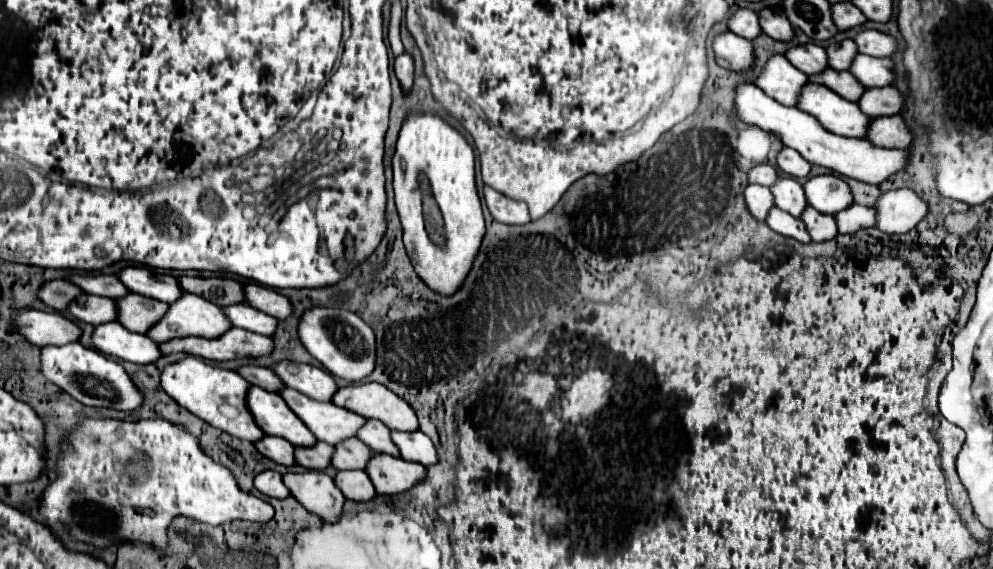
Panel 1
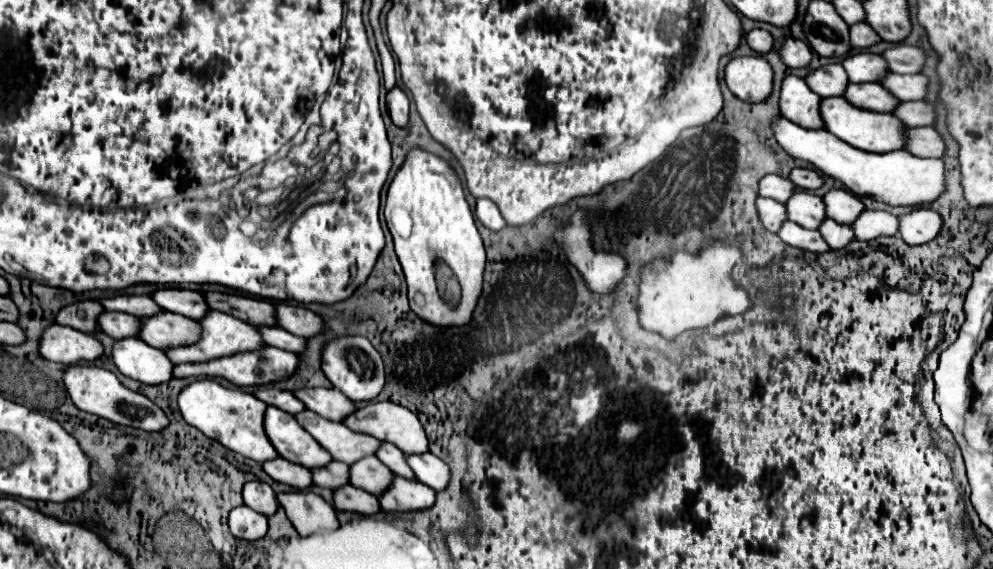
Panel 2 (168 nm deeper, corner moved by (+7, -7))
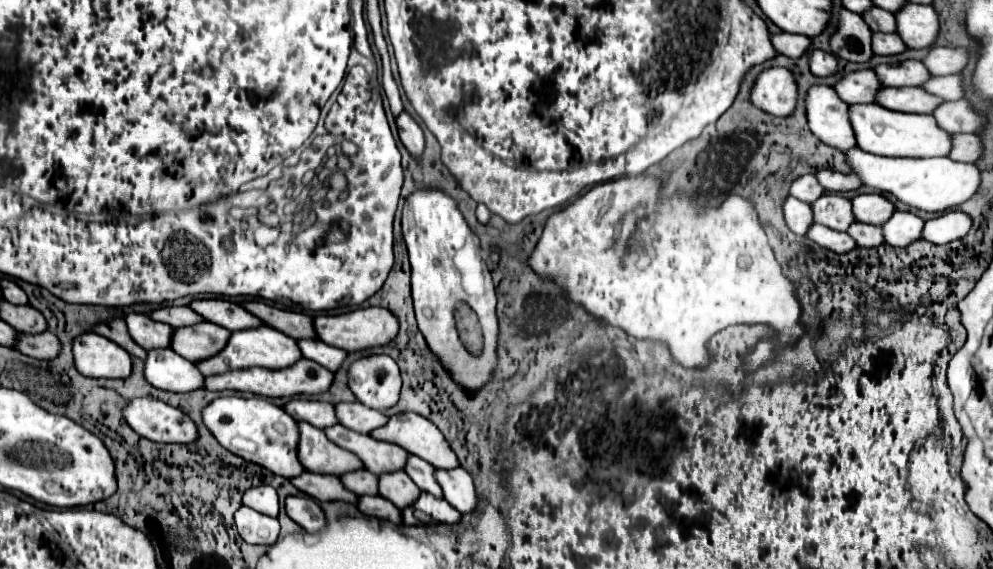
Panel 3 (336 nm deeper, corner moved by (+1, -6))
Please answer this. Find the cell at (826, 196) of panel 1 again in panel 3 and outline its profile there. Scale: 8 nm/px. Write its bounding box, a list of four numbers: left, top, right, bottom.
[852,194,896,226]

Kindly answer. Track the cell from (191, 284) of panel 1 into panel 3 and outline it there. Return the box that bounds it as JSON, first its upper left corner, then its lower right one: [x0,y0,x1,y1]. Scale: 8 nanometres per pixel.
[242,302,318,340]

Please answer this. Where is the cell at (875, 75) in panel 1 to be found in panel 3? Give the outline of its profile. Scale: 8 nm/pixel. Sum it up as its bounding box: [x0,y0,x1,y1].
[924,76,964,100]

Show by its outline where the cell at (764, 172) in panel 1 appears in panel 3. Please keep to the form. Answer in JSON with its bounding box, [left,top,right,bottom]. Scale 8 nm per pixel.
[790,176,824,202]

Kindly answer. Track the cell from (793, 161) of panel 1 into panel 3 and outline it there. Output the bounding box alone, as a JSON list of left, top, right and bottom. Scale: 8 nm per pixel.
[816,170,862,192]

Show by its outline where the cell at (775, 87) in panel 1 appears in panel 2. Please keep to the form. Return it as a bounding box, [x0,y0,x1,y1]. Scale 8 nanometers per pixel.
[780,75,822,129]

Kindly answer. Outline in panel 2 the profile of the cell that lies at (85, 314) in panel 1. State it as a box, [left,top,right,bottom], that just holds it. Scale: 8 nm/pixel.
[98,311,136,339]

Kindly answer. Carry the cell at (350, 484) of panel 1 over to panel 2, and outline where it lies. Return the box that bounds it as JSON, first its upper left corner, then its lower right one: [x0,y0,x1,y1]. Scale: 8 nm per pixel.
[334,483,380,515]

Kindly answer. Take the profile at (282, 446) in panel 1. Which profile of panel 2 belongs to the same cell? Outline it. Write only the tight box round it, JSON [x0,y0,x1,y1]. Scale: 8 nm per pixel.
[262,457,312,489]

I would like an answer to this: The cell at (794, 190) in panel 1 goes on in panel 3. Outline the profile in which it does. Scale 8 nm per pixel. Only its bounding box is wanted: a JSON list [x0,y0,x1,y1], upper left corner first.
[812,192,856,230]

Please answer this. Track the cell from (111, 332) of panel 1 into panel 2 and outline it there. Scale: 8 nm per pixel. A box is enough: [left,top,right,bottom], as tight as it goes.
[112,339,172,385]

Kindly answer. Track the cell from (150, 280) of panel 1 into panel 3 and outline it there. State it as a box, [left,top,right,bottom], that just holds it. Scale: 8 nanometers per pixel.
[190,300,262,332]

